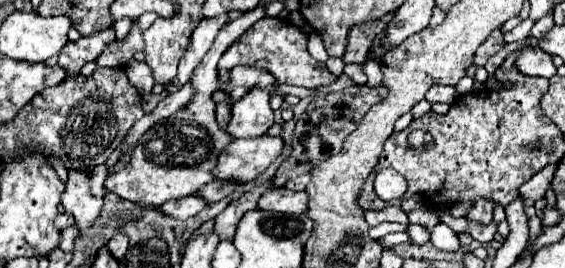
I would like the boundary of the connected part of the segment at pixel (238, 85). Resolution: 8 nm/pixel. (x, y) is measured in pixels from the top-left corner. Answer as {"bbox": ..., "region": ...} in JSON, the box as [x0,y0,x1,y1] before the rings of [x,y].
{"bbox":[224,66,276,100],"region":[[[236,66],[230,72],[230,86],[226,86],[224,92],[228,92],[234,100],[240,100],[252,88],[266,90],[270,96],[274,96],[276,94],[276,78],[262,68]]]}

